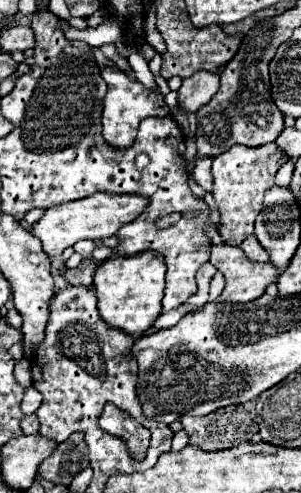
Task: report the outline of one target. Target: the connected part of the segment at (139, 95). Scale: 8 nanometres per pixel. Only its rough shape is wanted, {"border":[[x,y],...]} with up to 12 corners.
{"border":[[116,67],[108,83],[102,135],[124,149],[144,119],[144,99],[156,117],[170,113],[160,89],[148,89]]}

